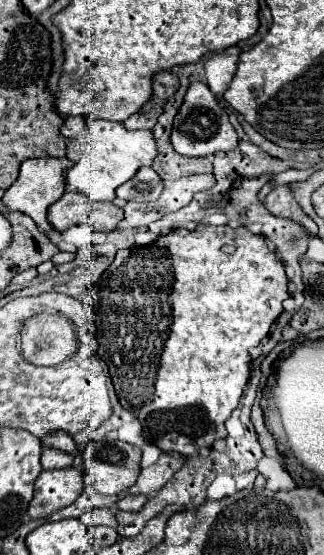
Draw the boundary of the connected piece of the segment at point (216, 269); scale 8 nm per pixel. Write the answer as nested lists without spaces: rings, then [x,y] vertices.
[[[199,225],[195,231],[187,229],[175,229],[169,235],[163,235],[153,247],[135,247],[119,251],[115,261],[109,265],[109,269],[101,275],[101,279],[95,285],[95,303],[93,303],[93,315],[97,323],[97,339],[99,339],[99,357],[107,363],[109,375],[113,379],[115,393],[119,397],[119,403],[133,411],[133,415],[141,421],[143,427],[143,439],[147,443],[157,445],[163,453],[173,455],[185,455],[185,457],[197,457],[199,449],[213,447],[217,439],[225,439],[225,421],[231,417],[235,407],[239,405],[239,399],[243,395],[243,389],[247,385],[249,377],[249,349],[259,345],[261,339],[269,335],[269,327],[275,323],[279,313],[283,311],[281,303],[289,297],[287,293],[287,275],[283,271],[281,261],[273,251],[267,249],[267,243],[261,235],[253,235],[245,227],[211,227],[211,225]]]

